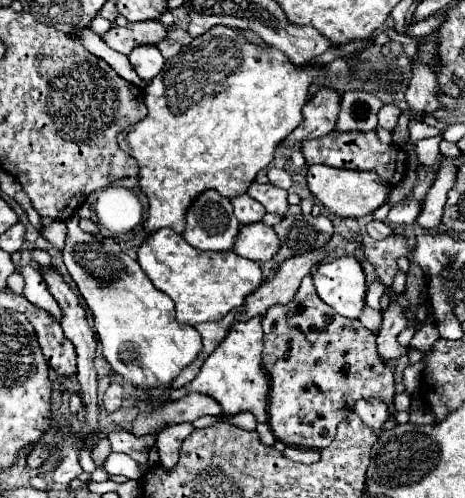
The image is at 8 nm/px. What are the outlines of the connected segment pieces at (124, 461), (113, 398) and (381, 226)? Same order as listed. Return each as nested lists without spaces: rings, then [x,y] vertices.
[[[110,453],[108,461],[106,461],[106,471],[110,475],[124,475],[126,479],[134,479],[134,481],[140,481],[140,477],[142,477],[138,463],[124,453]]]
[[[110,385],[110,387],[108,387],[108,391],[104,393],[104,409],[106,409],[108,413],[114,413],[114,411],[120,407],[120,403],[122,403],[122,393],[124,393],[122,385]]]
[[[374,221],[374,223],[370,223],[368,225],[368,235],[370,237],[374,237],[374,239],[384,239],[384,237],[392,237],[392,235],[396,235],[394,233],[394,229],[388,225],[388,223],[382,223],[382,221]]]

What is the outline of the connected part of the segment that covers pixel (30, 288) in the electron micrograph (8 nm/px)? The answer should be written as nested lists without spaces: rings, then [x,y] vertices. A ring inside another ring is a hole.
[[[24,265],[24,267],[20,269],[20,273],[22,273],[24,283],[26,283],[22,295],[24,295],[32,305],[44,309],[44,311],[50,313],[56,321],[60,321],[60,319],[62,319],[60,307],[58,307],[58,303],[54,301],[54,297],[50,295],[50,291],[48,291],[44,279],[40,277],[38,269],[32,267],[32,265]]]

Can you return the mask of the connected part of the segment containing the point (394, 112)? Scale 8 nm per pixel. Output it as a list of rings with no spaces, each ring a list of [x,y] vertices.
[[[384,105],[378,113],[378,125],[384,127],[386,131],[394,131],[398,117],[400,117],[400,109],[396,105]]]

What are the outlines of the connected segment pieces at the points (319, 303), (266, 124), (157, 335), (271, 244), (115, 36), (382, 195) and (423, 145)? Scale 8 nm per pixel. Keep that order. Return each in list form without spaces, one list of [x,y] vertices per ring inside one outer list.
[[[308,275],[294,301],[288,303],[288,305],[276,305],[272,307],[268,313],[266,313],[266,321],[262,321],[262,333],[264,333],[264,351],[262,351],[262,365],[266,369],[266,373],[270,375],[270,403],[268,403],[268,425],[274,433],[274,437],[278,441],[282,441],[284,445],[290,445],[290,447],[302,447],[302,449],[324,449],[326,445],[330,445],[334,441],[334,435],[336,435],[336,427],[338,423],[350,413],[350,409],[354,409],[356,401],[362,397],[362,399],[370,399],[370,397],[376,397],[376,399],[382,399],[386,401],[388,409],[390,409],[390,415],[396,413],[396,409],[392,407],[392,397],[394,397],[394,377],[392,377],[392,371],[388,369],[388,365],[378,357],[376,353],[376,335],[366,329],[358,319],[346,319],[346,317],[340,317],[338,313],[334,313],[334,309],[330,309],[316,293],[314,285],[312,285],[312,275]]]
[[[212,27],[210,31],[206,31],[204,35],[196,37],[190,45],[186,45],[178,55],[166,59],[162,71],[148,83],[146,87],[146,107],[148,107],[148,115],[130,125],[126,131],[122,131],[118,135],[118,145],[136,159],[138,167],[140,167],[140,189],[142,193],[148,197],[148,203],[150,203],[150,209],[148,209],[148,219],[144,221],[144,229],[150,233],[156,233],[158,229],[162,227],[172,227],[176,233],[182,233],[182,229],[186,227],[186,209],[190,209],[190,201],[194,201],[194,197],[198,197],[198,193],[206,191],[206,189],[214,189],[218,193],[222,193],[222,197],[228,197],[228,199],[234,199],[238,195],[244,195],[246,189],[250,187],[250,183],[254,181],[254,177],[258,175],[260,169],[264,169],[272,157],[274,157],[274,149],[280,141],[284,141],[296,127],[298,123],[302,123],[302,107],[308,103],[308,87],[318,79],[322,77],[324,71],[320,67],[310,67],[310,69],[300,69],[300,67],[294,67],[290,63],[290,59],[274,49],[274,47],[258,47],[258,45],[252,45],[248,43],[236,29],[232,27]]]
[[[76,213],[66,219],[68,235],[66,235],[66,247],[62,251],[64,265],[66,265],[68,273],[72,275],[72,279],[76,281],[82,297],[86,299],[86,303],[94,315],[94,327],[100,337],[100,343],[104,347],[104,357],[108,359],[112,369],[124,377],[126,383],[150,391],[152,393],[150,401],[154,401],[156,397],[170,391],[168,385],[172,383],[172,379],[178,377],[180,371],[198,357],[198,353],[202,349],[200,335],[194,327],[180,325],[174,319],[174,301],[150,283],[150,279],[140,269],[136,259],[126,255],[114,239],[84,233],[78,227],[78,219],[80,217]]]
[[[250,223],[250,225],[242,225],[242,233],[238,235],[234,253],[262,263],[274,259],[278,249],[280,249],[280,241],[272,227],[264,223]]]
[[[142,21],[142,23],[128,23],[124,27],[112,25],[106,33],[102,33],[102,41],[116,49],[122,55],[128,55],[138,45],[156,45],[166,37],[166,29],[158,21]]]
[[[310,165],[306,179],[308,179],[308,187],[310,187],[312,195],[324,207],[328,207],[338,217],[354,217],[354,219],[370,215],[380,205],[384,205],[390,195],[390,189],[392,189],[390,185],[382,185],[382,181],[378,181],[376,173],[350,171],[350,169],[346,171],[346,169],[334,169],[328,165]]]
[[[438,135],[438,137],[420,139],[420,141],[414,145],[414,151],[416,151],[416,155],[420,157],[420,161],[424,163],[424,167],[436,167],[436,169],[440,169],[440,167],[436,165],[436,159],[440,157],[438,145],[440,145],[440,135]]]

